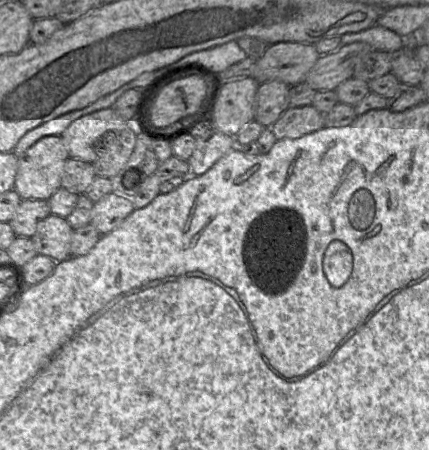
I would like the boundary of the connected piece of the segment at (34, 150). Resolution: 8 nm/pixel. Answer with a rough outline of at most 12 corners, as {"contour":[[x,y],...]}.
{"contour":[[47,136],[18,158],[14,190],[44,200],[61,188],[69,153]]}

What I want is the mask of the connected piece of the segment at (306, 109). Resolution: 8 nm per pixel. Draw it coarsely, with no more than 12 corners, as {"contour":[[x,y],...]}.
{"contour":[[314,106],[289,107],[271,126],[277,140],[325,127]]}

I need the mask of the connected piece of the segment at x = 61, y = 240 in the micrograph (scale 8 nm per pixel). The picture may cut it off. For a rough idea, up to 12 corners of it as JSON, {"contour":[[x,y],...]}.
{"contour":[[50,214],[31,237],[37,254],[70,257],[73,228]]}

